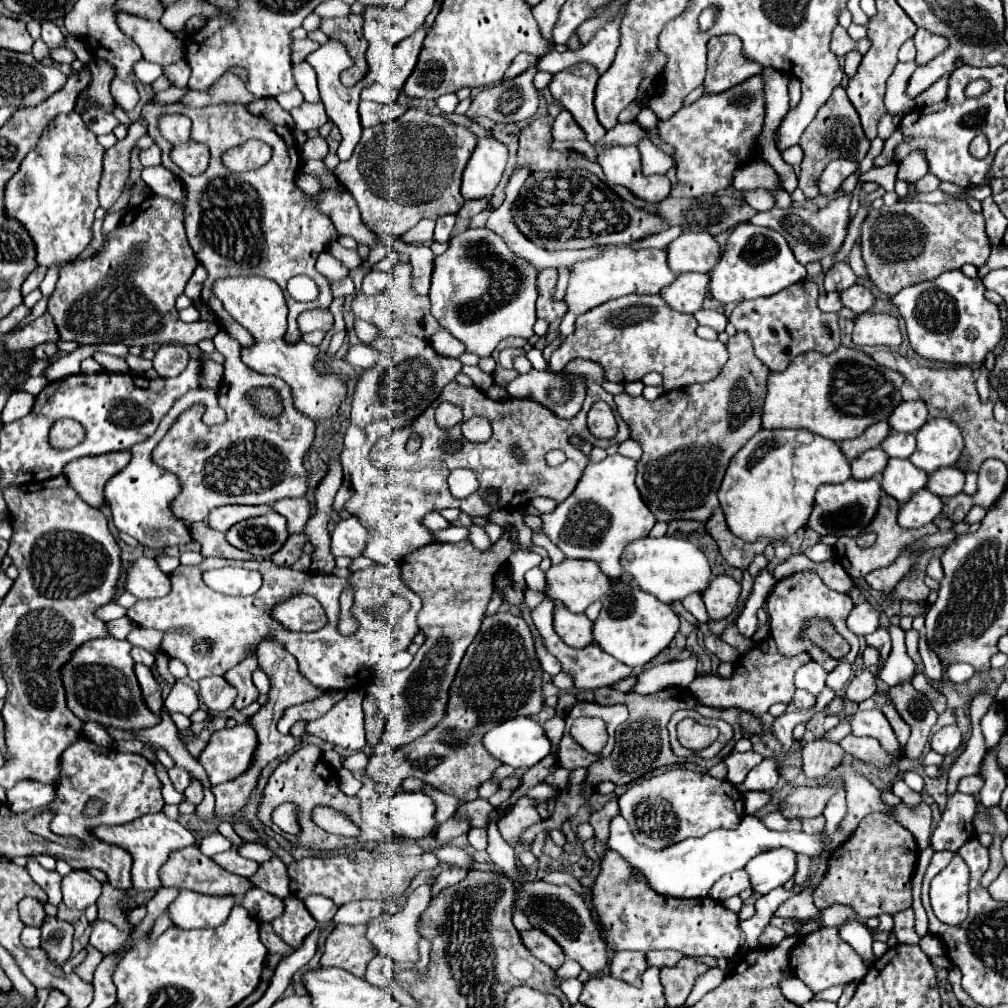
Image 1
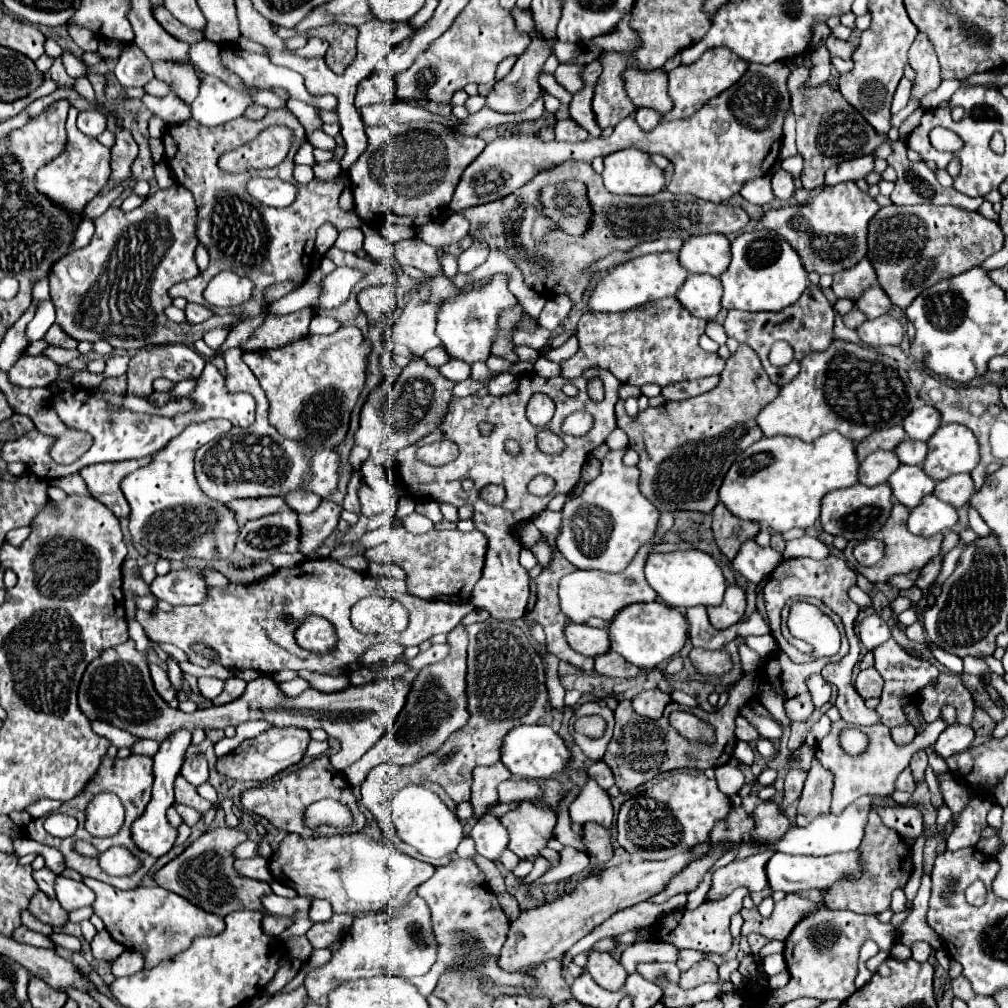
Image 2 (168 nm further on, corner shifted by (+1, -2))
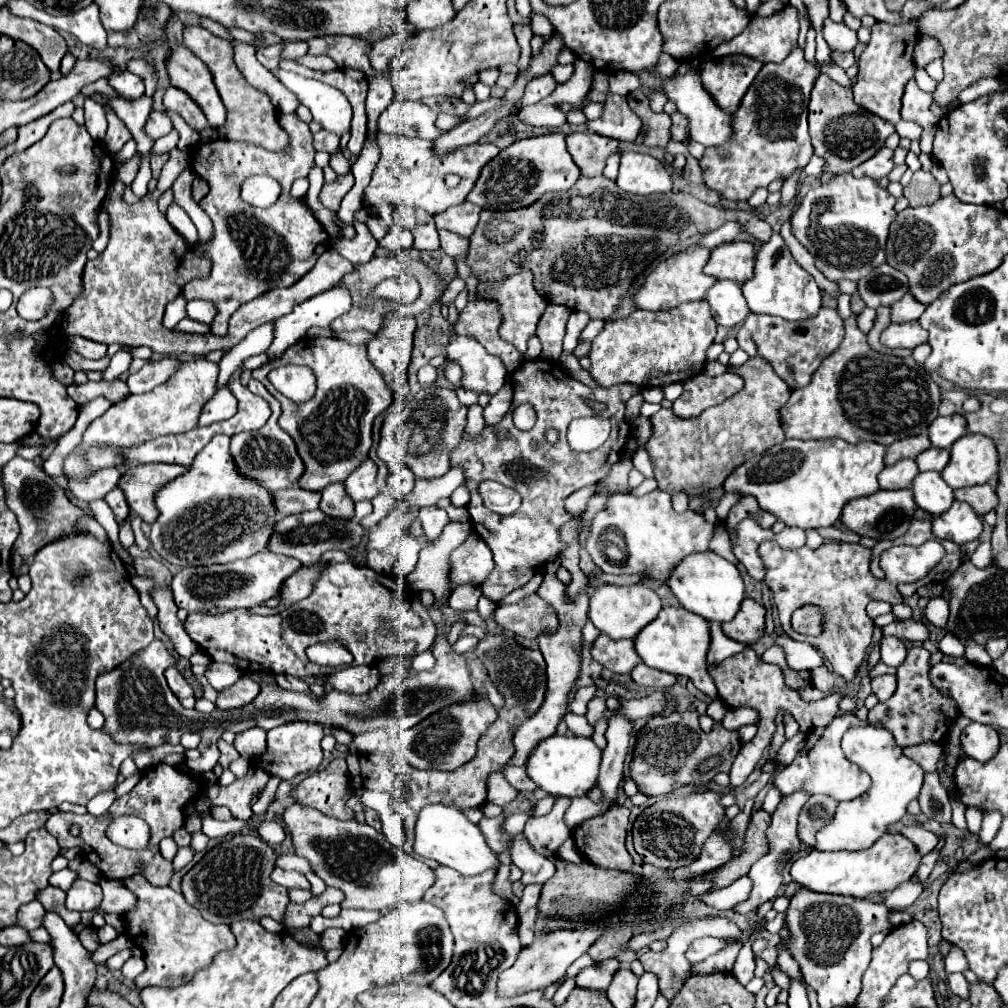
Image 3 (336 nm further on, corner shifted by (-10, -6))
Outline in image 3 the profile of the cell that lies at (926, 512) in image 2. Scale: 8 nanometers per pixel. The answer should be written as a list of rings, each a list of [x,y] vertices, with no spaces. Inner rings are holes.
[[[953,502],[951,508],[931,522],[931,532],[939,540],[951,540],[955,544],[965,544],[977,540],[983,530],[983,518],[973,512],[967,502]]]

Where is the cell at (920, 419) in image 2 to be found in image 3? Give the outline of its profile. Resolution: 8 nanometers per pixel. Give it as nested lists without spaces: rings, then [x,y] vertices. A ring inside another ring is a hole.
[[[961,414],[935,418],[929,424],[929,440],[935,448],[951,448],[965,434],[965,418]]]

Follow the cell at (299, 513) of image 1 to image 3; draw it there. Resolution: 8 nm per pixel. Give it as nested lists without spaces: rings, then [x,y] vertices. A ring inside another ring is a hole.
[[[305,336],[293,344],[279,360],[253,370],[253,378],[263,382],[269,392],[281,402],[279,426],[295,440],[297,452],[305,462],[305,474],[299,478],[299,486],[311,492],[323,492],[327,484],[343,482],[351,470],[367,458],[371,448],[373,418],[381,414],[393,400],[391,388],[385,384],[381,372],[367,358],[365,344],[355,346],[341,338],[311,338]],[[279,364],[303,364],[313,370],[317,378],[317,392],[311,400],[295,404],[285,398],[269,382],[267,374]]]

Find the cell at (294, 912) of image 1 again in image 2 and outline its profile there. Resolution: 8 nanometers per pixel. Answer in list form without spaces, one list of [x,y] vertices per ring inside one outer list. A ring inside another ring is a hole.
[[[264,916],[262,918],[262,928],[266,934],[282,934],[286,928],[292,926],[292,918],[274,918],[274,916]]]

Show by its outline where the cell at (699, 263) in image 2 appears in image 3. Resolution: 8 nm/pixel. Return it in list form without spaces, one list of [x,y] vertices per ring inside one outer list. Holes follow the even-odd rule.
[[[727,242],[711,250],[711,256],[703,268],[705,274],[713,278],[727,278],[733,282],[743,282],[751,278],[755,248],[749,242]]]

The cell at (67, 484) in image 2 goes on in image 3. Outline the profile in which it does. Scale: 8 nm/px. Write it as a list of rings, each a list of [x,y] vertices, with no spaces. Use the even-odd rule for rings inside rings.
[[[113,488],[105,498],[103,498],[109,506],[111,506],[111,510],[113,510],[113,514],[115,514],[115,520],[117,520],[117,524],[119,526],[123,526],[123,522],[125,522],[125,518],[129,516],[129,506],[127,506],[127,502],[125,502],[125,496],[123,496],[123,492],[119,490],[119,488]]]

